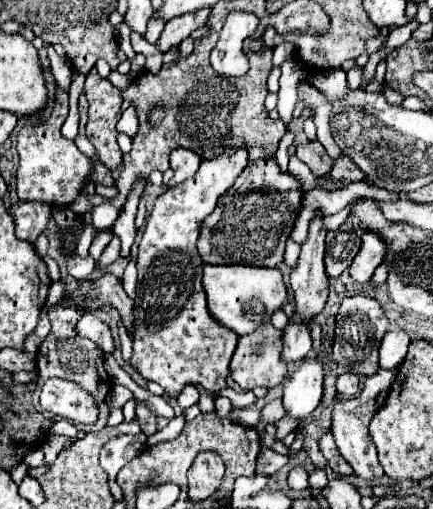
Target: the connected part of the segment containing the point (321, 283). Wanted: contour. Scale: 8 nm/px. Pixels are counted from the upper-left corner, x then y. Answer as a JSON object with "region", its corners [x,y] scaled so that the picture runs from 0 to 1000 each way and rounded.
{"region":[[[725,428],[721,440],[716,440],[716,452],[711,452],[711,472],[697,479],[688,519],[670,538],[670,562],[674,562],[679,593],[684,593],[679,613],[665,625],[670,633],[711,640],[711,633],[748,609],[748,597],[753,597],[753,585],[758,585],[758,542],[748,534],[748,468],[753,468],[753,452],[748,452],[748,440],[744,440],[744,428]]]}

